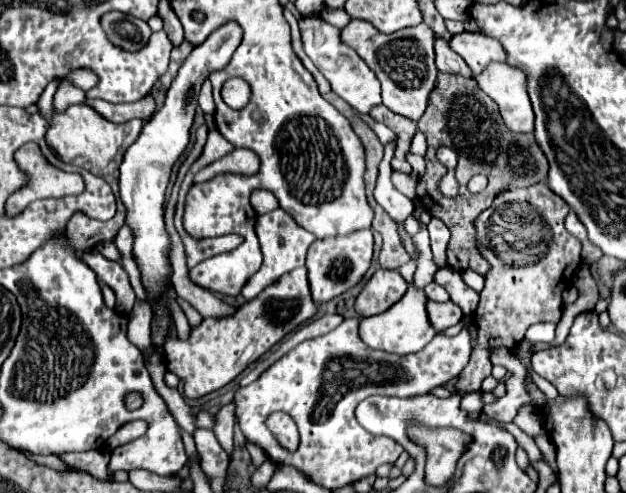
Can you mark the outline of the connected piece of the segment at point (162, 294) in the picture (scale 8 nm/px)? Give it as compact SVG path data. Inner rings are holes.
M226 23L216 29L202 45L194 47L184 65L178 71L178 77L172 81L166 101L162 109L158 109L150 121L146 121L140 137L128 147L124 153L124 161L120 165L120 199L126 207L126 225L130 225L134 233L134 259L142 273L142 285L146 289L148 303L154 305L152 317L152 345L164 355L164 337L172 333L172 309L168 303L170 283L170 237L164 227L164 197L170 183L172 165L180 159L190 143L190 127L194 123L194 113L198 109L198 93L208 75L216 69L224 69L242 41L242 29L236 23Z

